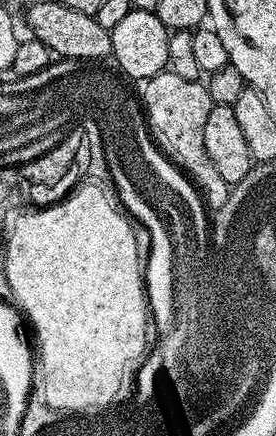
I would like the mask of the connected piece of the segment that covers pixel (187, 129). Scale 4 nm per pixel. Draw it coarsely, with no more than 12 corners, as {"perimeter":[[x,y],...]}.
{"perimeter":[[168,69],[148,80],[154,143],[206,207],[231,184],[204,149],[212,106],[201,82]]}

